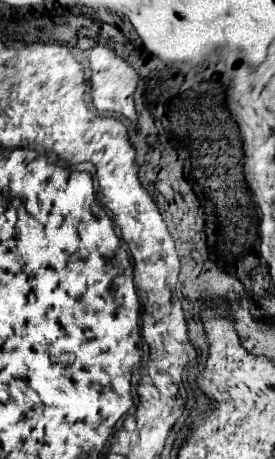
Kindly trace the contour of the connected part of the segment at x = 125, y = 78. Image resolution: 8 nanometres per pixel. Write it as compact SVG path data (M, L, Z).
M95 46L95 48L91 48L89 50L89 64L91 64L91 98L93 98L93 106L97 108L101 115L111 114L112 110L115 110L117 114L123 114L133 124L137 124L133 92L137 88L139 74L135 72L135 68L129 66L123 58L119 58L107 46Z

